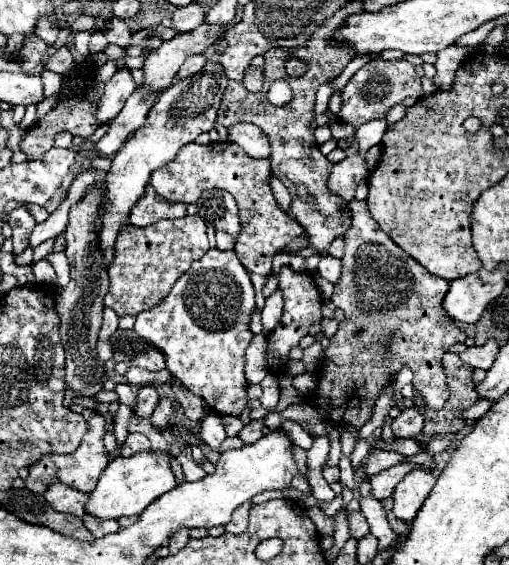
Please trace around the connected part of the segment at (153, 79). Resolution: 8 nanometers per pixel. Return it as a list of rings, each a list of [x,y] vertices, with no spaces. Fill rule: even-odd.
[[[202,23],[194,31],[180,33],[174,39],[164,41],[156,51],[148,53],[144,59],[144,67],[142,67],[144,99],[152,93],[164,91],[166,87],[174,85],[174,81],[176,81],[174,77],[176,77],[180,65],[184,63],[184,59],[194,53],[202,53],[204,49],[214,45],[224,31],[226,31],[224,25],[216,27],[216,25]],[[208,31],[212,31],[214,37],[208,37]]]

